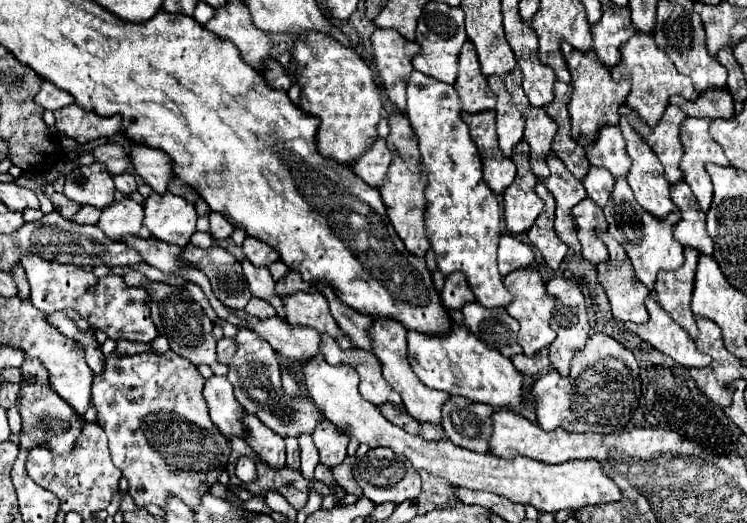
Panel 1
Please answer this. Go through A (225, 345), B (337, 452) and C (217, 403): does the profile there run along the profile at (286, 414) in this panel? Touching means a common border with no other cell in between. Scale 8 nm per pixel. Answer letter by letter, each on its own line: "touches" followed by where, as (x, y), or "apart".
A: touches (235, 351)
B: touches (317, 425)
C: touches (234, 394)

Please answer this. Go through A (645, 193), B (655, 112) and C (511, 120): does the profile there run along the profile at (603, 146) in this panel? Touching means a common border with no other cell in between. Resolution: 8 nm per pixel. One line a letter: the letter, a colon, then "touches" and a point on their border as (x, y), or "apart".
A: touches (625, 149)
B: apart
C: apart

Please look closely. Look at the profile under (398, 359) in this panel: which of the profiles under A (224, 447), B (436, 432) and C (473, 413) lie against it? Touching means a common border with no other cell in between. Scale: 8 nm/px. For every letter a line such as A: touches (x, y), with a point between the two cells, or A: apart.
A: apart
B: touches (431, 423)
C: touches (441, 411)

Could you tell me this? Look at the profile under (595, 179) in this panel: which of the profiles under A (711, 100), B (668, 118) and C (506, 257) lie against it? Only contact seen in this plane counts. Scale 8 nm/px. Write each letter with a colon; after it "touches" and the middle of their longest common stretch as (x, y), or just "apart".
A: apart
B: apart
C: apart

